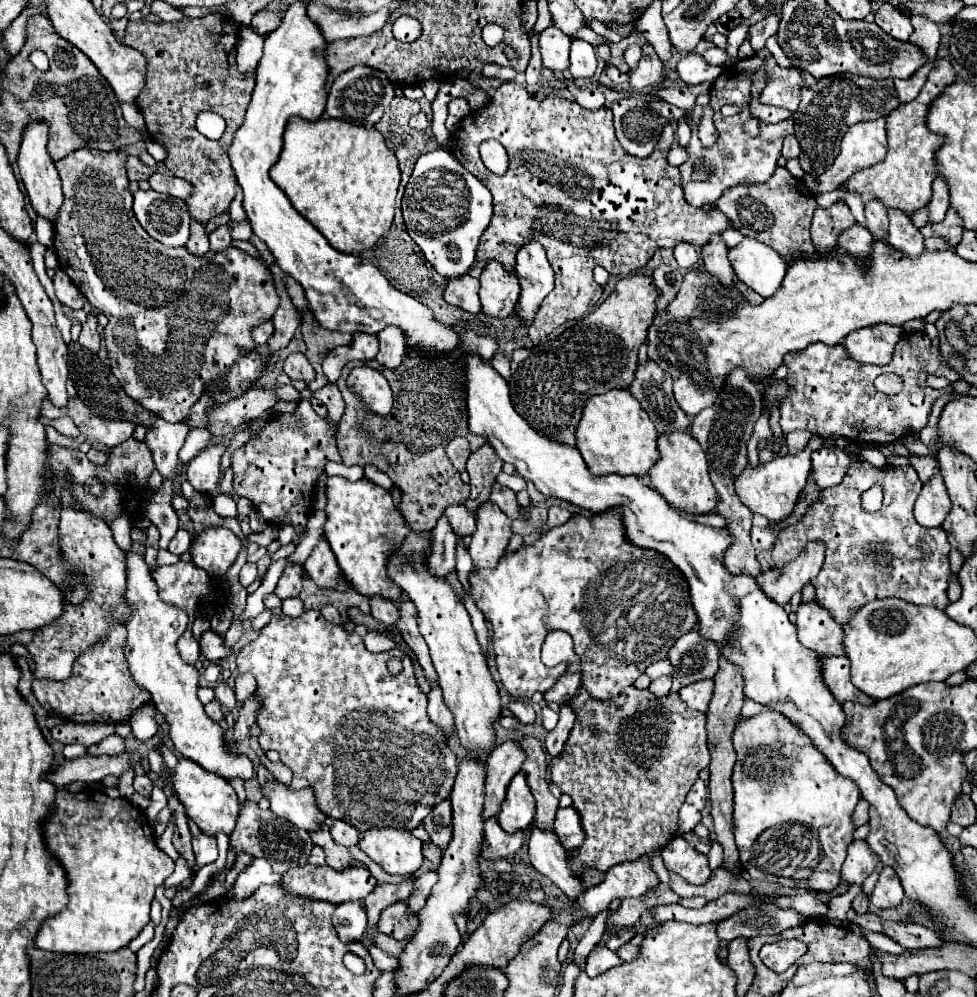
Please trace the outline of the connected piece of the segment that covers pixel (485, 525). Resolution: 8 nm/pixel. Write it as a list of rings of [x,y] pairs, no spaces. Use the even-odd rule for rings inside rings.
[[[490,501],[480,505],[476,531],[468,545],[474,567],[496,567],[512,535],[512,519],[506,517],[498,505]]]

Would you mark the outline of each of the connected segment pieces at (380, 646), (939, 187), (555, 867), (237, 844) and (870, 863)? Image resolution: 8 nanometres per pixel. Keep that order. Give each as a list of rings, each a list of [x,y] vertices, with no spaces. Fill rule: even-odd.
[[[370,631],[366,637],[364,637],[364,645],[368,651],[374,651],[374,653],[380,653],[380,651],[390,651],[394,649],[394,641],[378,631]]]
[[[938,175],[934,179],[934,195],[928,203],[930,209],[930,223],[938,223],[944,219],[946,209],[950,207],[950,191],[948,191],[948,183],[942,175]]]
[[[534,825],[528,845],[530,845],[530,863],[534,865],[534,869],[544,877],[548,877],[552,883],[556,883],[574,903],[574,899],[582,895],[584,883],[576,871],[570,871],[568,853],[562,847],[562,843],[558,843],[558,837],[552,831],[540,831]]]
[[[246,799],[242,803],[236,829],[230,835],[230,847],[234,851],[234,857],[238,857],[240,853],[248,853],[252,857],[264,857],[268,859],[268,863],[276,873],[282,873],[282,871],[288,871],[290,867],[304,865],[312,853],[314,843],[310,843],[308,831],[294,827],[286,819],[278,819],[278,815],[274,815],[270,809],[260,809],[256,801]]]
[[[864,839],[854,841],[848,847],[848,857],[842,865],[842,879],[848,883],[858,883],[862,885],[862,881],[878,867],[878,855],[874,855],[874,851],[870,851],[870,847],[866,847]]]

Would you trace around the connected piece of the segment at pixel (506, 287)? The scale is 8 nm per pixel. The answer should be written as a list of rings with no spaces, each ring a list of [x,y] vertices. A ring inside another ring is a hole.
[[[490,261],[480,275],[482,311],[492,317],[506,319],[514,313],[520,295],[516,271],[506,271],[502,263]]]

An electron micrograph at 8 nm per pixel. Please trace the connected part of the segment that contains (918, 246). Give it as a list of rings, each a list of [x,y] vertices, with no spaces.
[[[888,209],[888,243],[892,247],[898,247],[906,253],[922,253],[924,251],[924,237],[920,235],[920,229],[912,223],[912,219],[900,211],[900,209]]]

